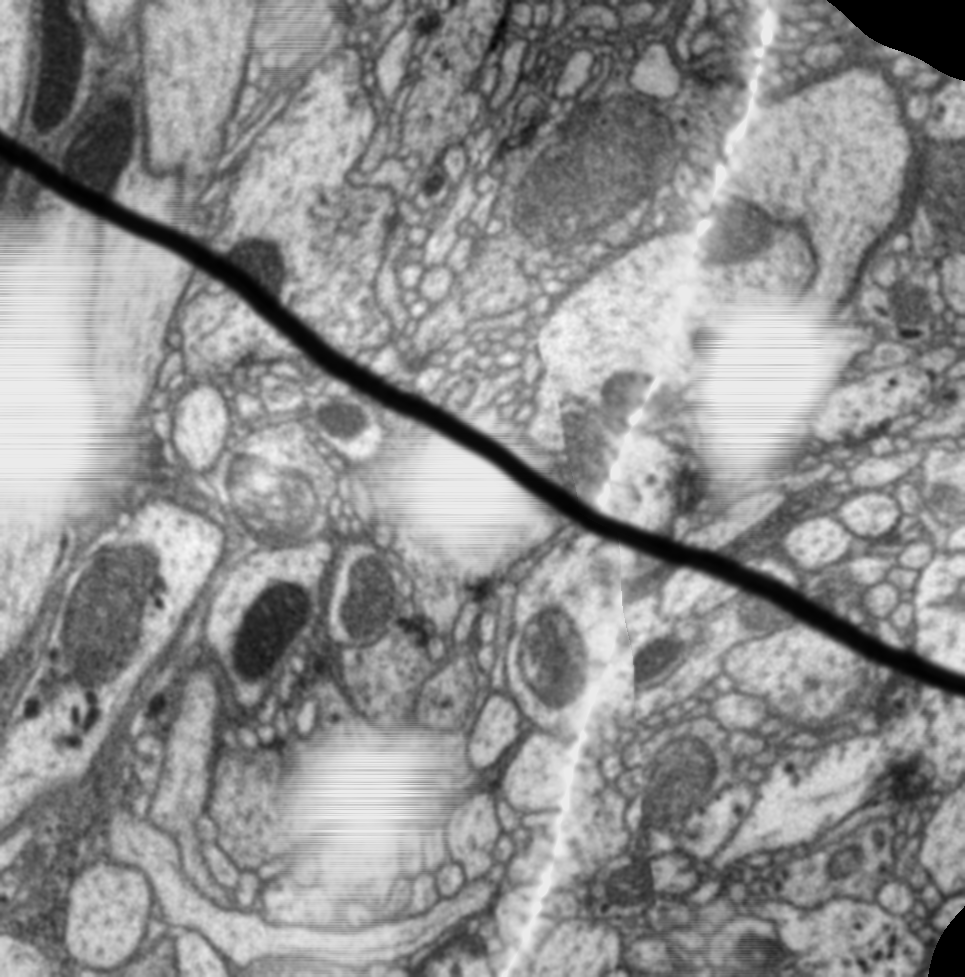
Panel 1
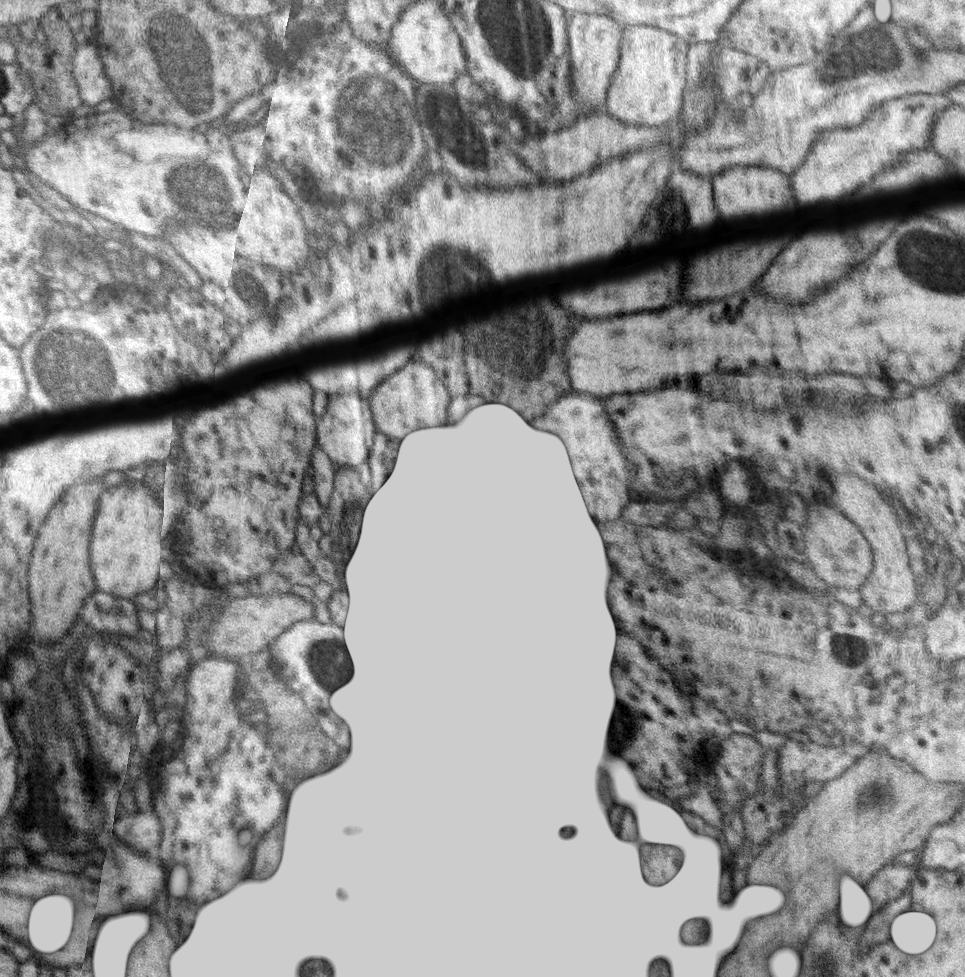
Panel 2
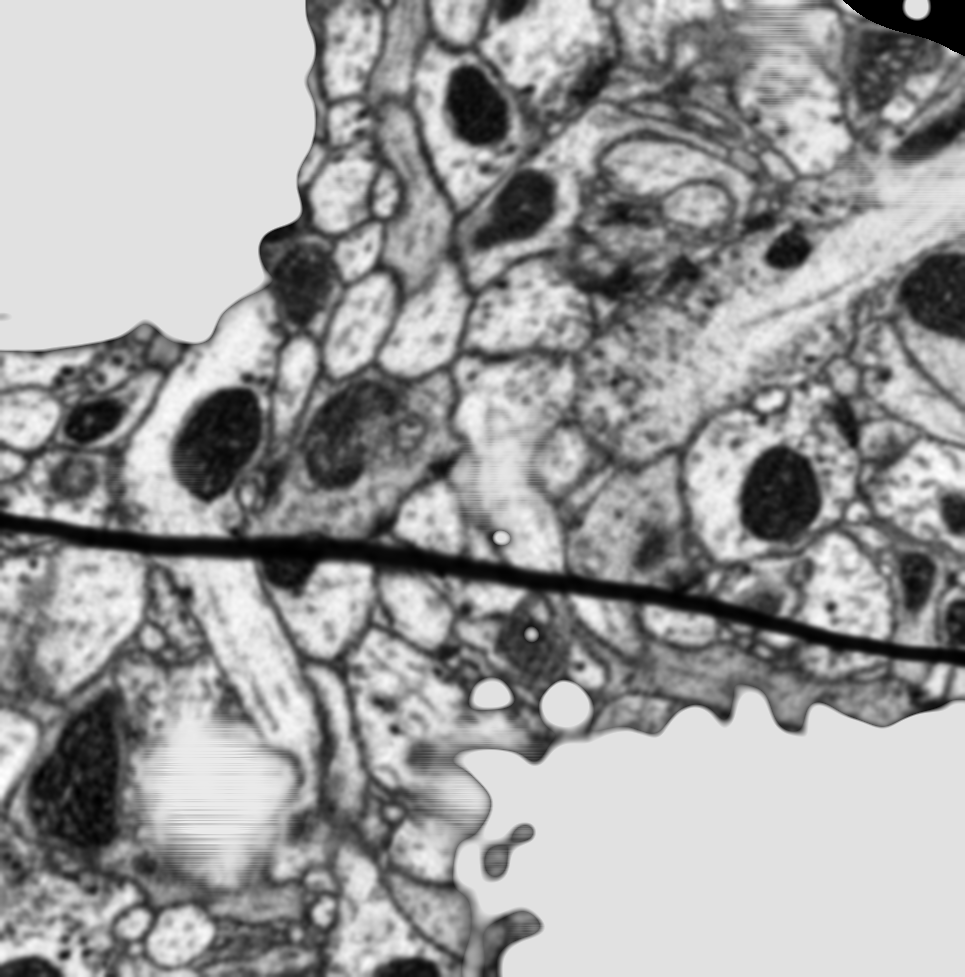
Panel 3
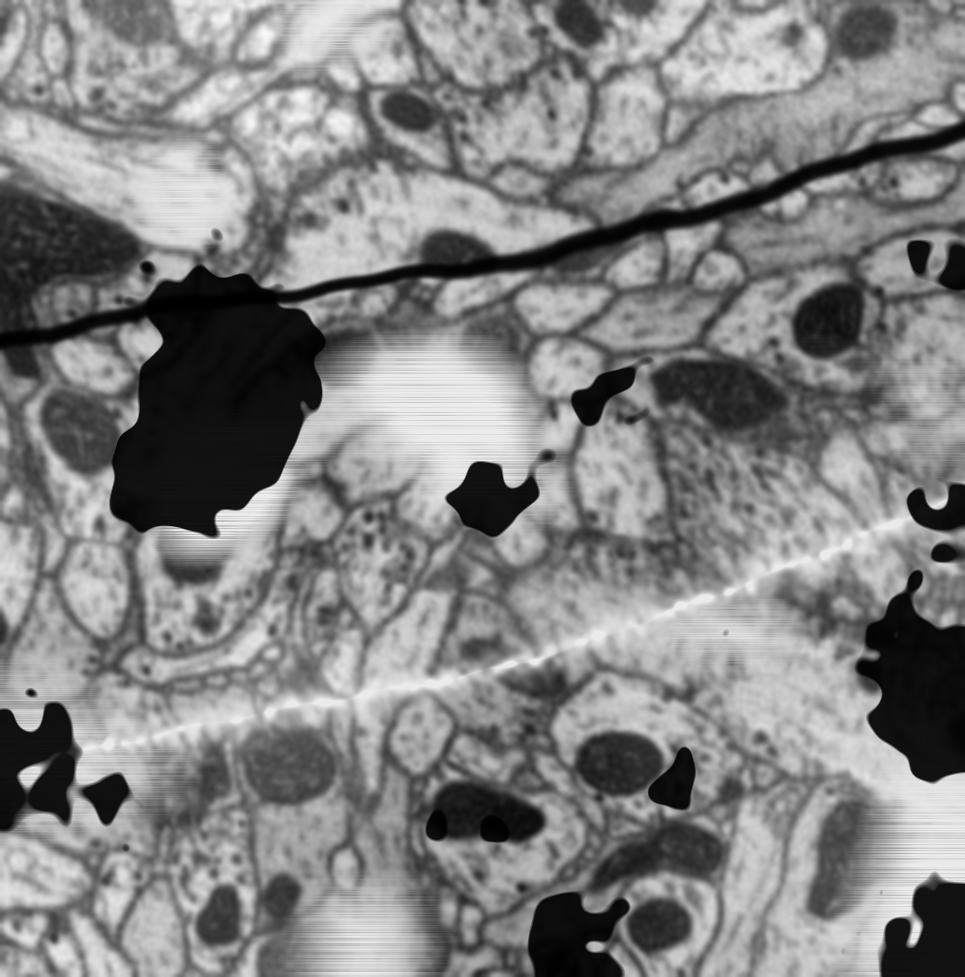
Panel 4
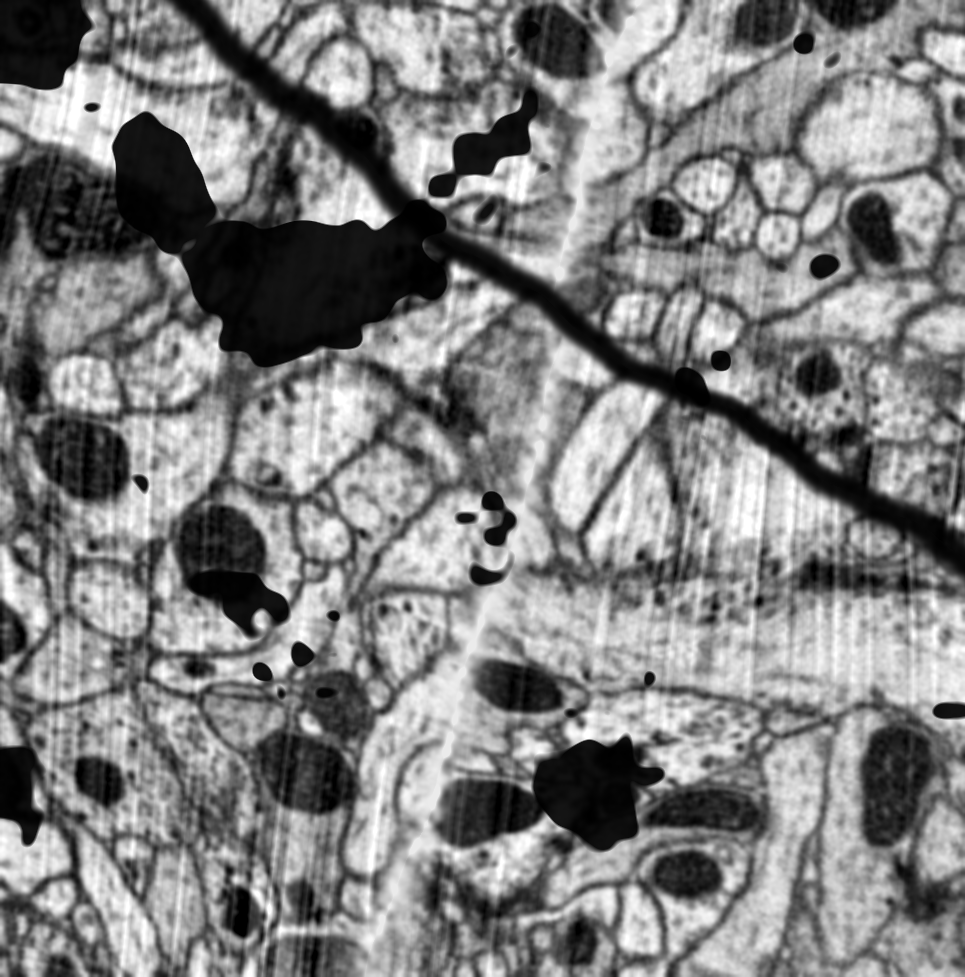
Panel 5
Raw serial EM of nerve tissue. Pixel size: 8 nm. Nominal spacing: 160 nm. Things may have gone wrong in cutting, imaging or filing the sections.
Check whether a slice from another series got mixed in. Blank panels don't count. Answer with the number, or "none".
1

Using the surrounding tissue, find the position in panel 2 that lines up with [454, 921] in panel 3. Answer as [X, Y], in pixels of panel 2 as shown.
[48, 593]

